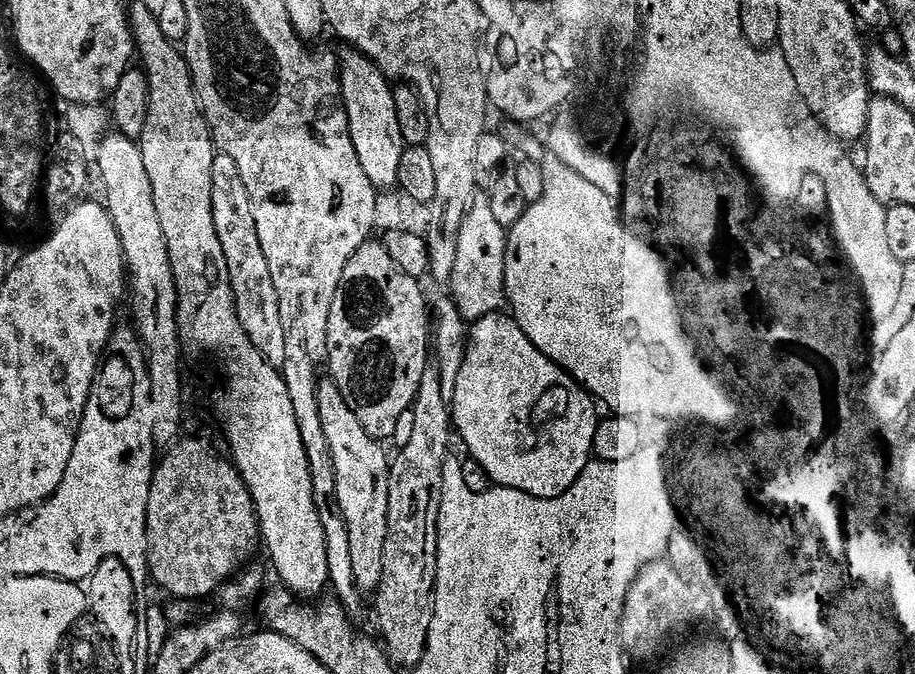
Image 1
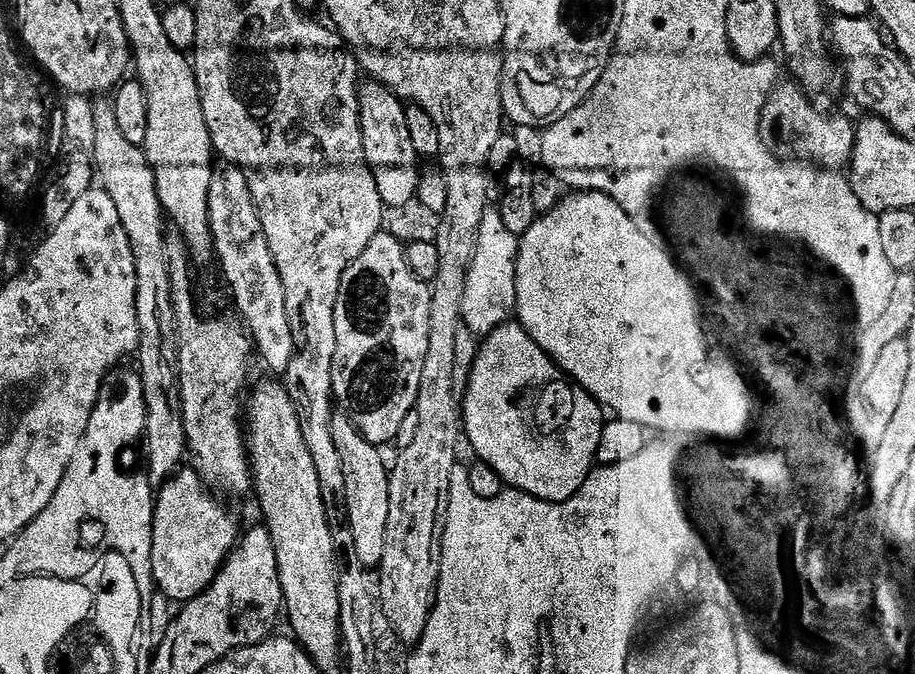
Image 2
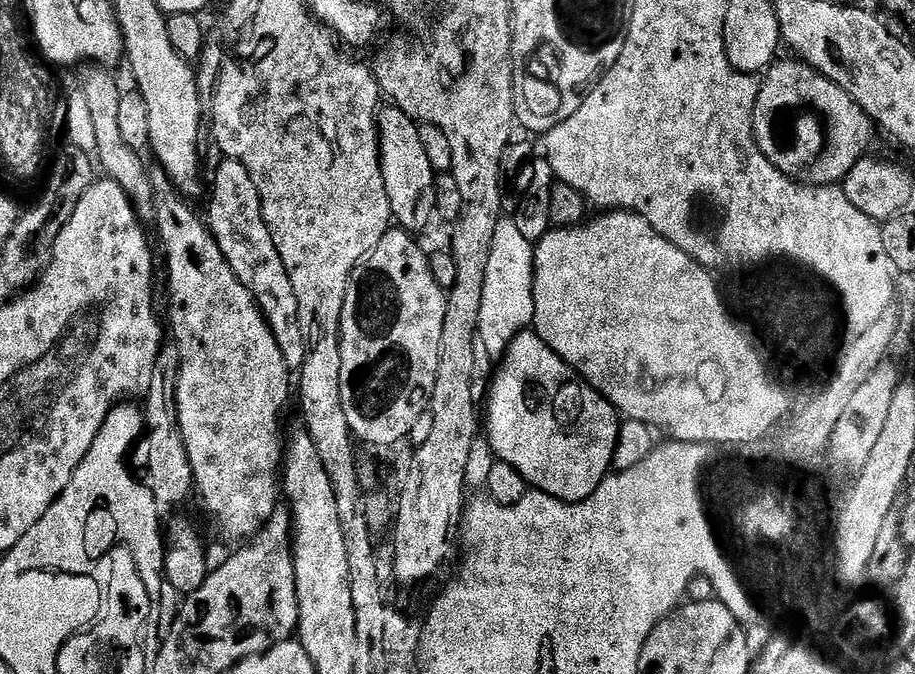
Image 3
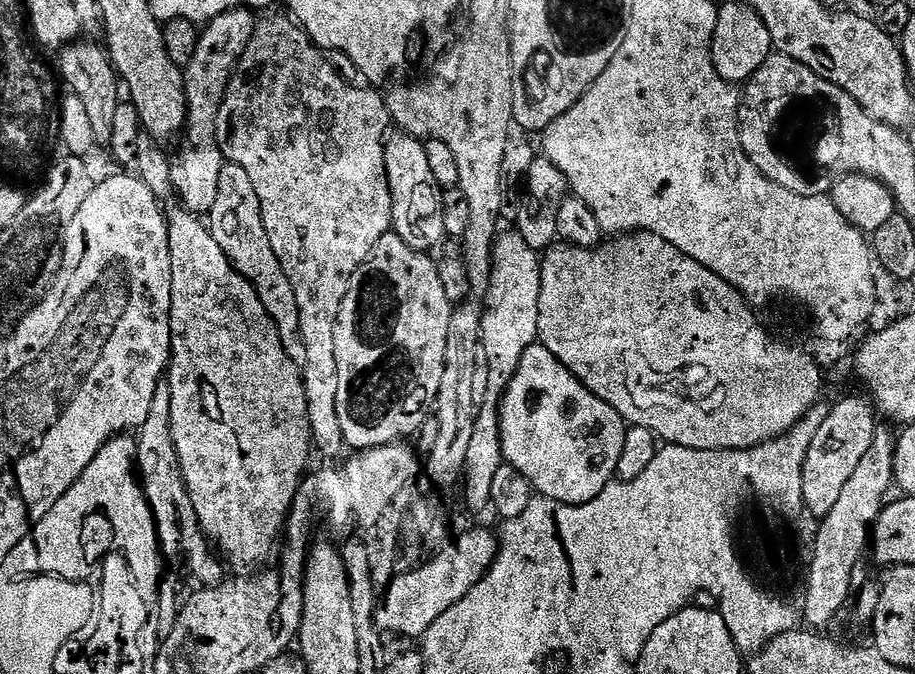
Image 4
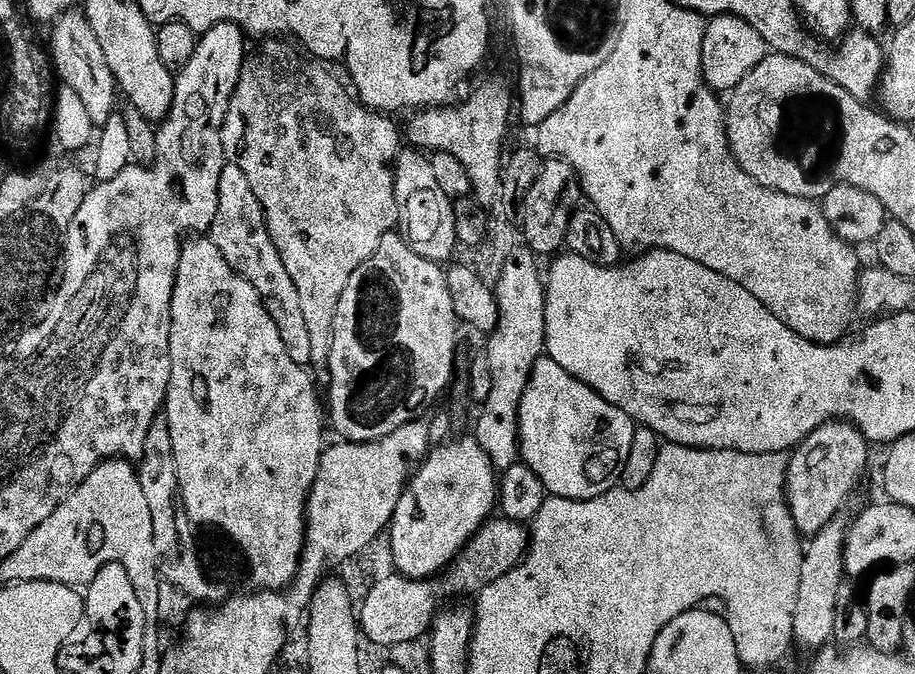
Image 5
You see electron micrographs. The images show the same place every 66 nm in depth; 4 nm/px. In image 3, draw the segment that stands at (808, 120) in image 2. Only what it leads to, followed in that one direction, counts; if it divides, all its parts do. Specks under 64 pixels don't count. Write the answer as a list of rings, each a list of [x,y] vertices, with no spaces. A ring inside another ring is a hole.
[[[777,59],[763,73],[760,80],[760,93],[756,99],[756,105],[752,111],[752,134],[756,137],[756,145],[762,150],[762,154],[782,174],[786,174],[794,181],[812,186],[832,186],[841,178],[847,176],[849,170],[856,165],[857,159],[865,155],[864,152],[872,144],[872,131],[874,125],[869,116],[834,82],[830,82],[821,72],[811,68],[809,64],[799,59],[792,60]],[[808,104],[824,116],[824,140],[820,144],[820,153],[812,149],[812,140],[808,137]]]

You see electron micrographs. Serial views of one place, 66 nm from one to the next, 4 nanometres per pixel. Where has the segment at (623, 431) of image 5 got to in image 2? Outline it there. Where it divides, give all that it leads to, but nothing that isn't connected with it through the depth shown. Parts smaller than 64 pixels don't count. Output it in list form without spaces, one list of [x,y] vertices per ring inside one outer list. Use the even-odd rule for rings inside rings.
[[[509,322],[495,328],[489,336],[483,337],[481,344],[484,345],[480,348],[480,357],[477,358],[476,365],[472,368],[472,376],[470,372],[467,377],[464,393],[464,431],[467,443],[472,443],[473,450],[480,455],[477,457],[496,470],[503,477],[503,483],[509,489],[518,492],[529,492],[530,495],[536,496],[540,500],[549,500],[555,504],[560,504],[563,500],[569,500],[572,496],[577,496],[580,493],[580,487],[588,481],[588,476],[597,463],[599,446],[603,440],[606,425],[604,415],[606,415],[606,412],[600,401],[589,394],[585,388],[569,379],[564,369],[538,346],[536,339],[519,322]]]

